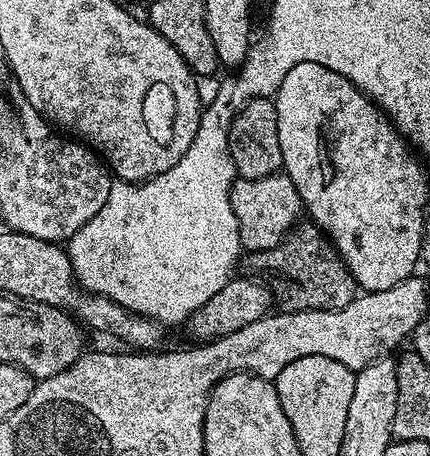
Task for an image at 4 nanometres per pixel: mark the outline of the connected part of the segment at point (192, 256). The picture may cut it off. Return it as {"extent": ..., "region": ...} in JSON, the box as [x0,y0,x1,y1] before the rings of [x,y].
{"extent":[65,136,244,326],"region":[[[195,136],[193,142],[189,142],[189,150],[185,150],[185,154],[181,154],[181,158],[173,166],[169,166],[169,170],[157,174],[151,180],[139,183],[112,183],[109,198],[105,198],[105,206],[101,206],[101,210],[89,222],[85,222],[85,226],[81,226],[81,230],[77,230],[77,234],[73,234],[71,239],[66,241],[65,251],[75,271],[75,279],[88,292],[112,300],[121,305],[127,312],[148,316],[150,320],[155,320],[164,326],[179,323],[182,325],[190,320],[191,315],[197,309],[205,306],[205,302],[209,302],[209,298],[213,298],[213,294],[217,294],[217,290],[221,290],[221,286],[225,286],[236,275],[235,263],[239,260],[239,252],[244,251],[237,218],[233,214],[233,206],[231,205],[231,188],[236,179],[237,173],[231,153],[226,150],[213,150],[209,145],[203,144],[203,140],[199,140]]]}

